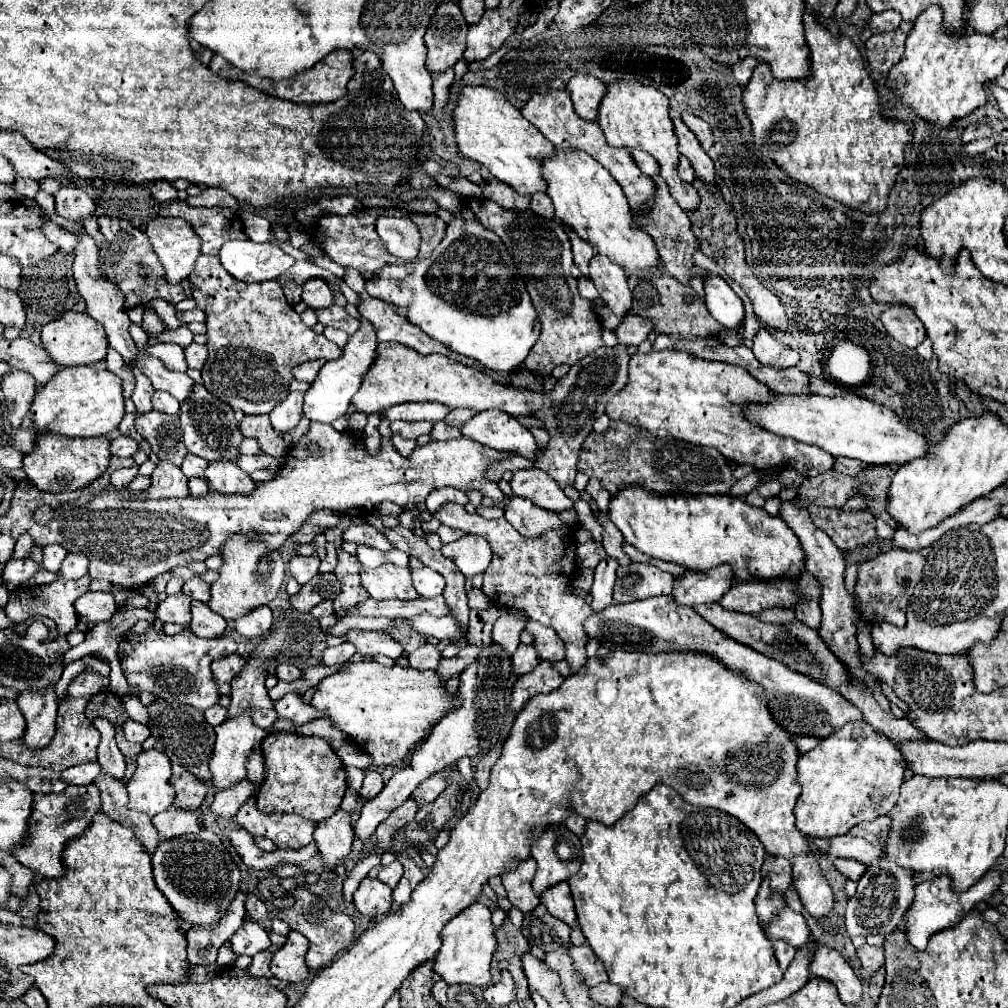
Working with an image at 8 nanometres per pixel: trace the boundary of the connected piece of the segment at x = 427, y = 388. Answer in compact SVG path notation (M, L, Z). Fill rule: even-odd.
M380 342L376 358L368 368L368 372L362 376L360 390L354 394L352 404L356 412L374 414L404 402L442 402L448 404L450 408L472 408L476 412L498 408L512 416L528 416L536 408L548 406L548 400L542 394L534 394L528 390L514 390L512 386L502 386L494 382L488 374L458 364L442 354L422 356L408 346L396 342L392 344Z

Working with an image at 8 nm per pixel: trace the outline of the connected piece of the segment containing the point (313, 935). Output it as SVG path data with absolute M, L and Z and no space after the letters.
M296 888L292 892L292 896L296 898L292 908L284 908L278 912L278 918L282 918L292 930L304 934L310 942L310 948L306 952L306 964L312 970L320 970L324 966L328 966L342 950L346 950L352 940L354 940L354 922L348 914L342 912L334 912L328 908L326 900L314 892L310 892L310 888Z

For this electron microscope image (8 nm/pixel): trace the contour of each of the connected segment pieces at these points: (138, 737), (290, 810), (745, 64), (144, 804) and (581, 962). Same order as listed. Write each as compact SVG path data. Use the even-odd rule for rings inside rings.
M126 720L124 722L124 736L130 740L130 742L136 742L136 744L142 744L148 736L150 736L150 730L146 724L140 724L140 722L134 722L134 720Z
M270 732L262 742L262 756L266 776L256 794L260 812L298 814L312 822L322 822L336 814L348 790L346 768L326 740L296 732Z
M748 56L748 58L740 60L740 62L736 62L736 64L732 66L732 72L734 72L736 80L738 80L740 84L748 84L748 80L750 80L752 70L754 70L756 64L758 64L758 60L756 60L754 56Z
M144 750L138 756L138 768L128 788L128 808L148 814L154 818L158 812L168 810L174 804L176 792L170 786L170 760L158 750Z
M588 944L570 948L570 956L574 958L576 970L580 972L580 976L584 976L584 982L588 986L608 982L608 974L606 974L606 968L604 968L602 960L592 952L592 948Z

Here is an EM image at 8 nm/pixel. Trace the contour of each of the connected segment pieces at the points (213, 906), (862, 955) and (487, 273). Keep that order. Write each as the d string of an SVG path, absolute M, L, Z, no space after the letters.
M176 836L160 840L156 852L152 854L152 868L158 890L166 896L178 916L190 924L218 924L240 892L240 870L218 836L212 842L202 836Z
M864 944L860 950L858 950L858 958L862 962L862 968L868 972L868 974L874 974L878 968L882 968L884 964L884 950L882 948L876 948L876 946L870 946L870 944Z
M454 216L448 222L446 236L430 258L380 268L366 280L366 292L390 304L404 306L408 310L408 320L424 334L458 354L478 360L482 366L494 372L516 370L526 360L528 352L540 336L538 314L530 302L524 280L512 262L512 256L508 254L502 240L494 232L486 230L478 220L464 220L462 216Z

